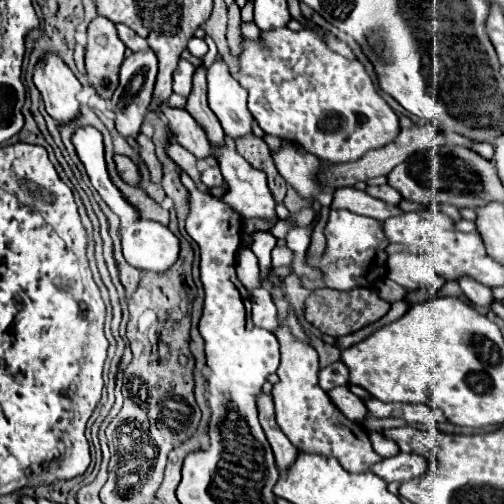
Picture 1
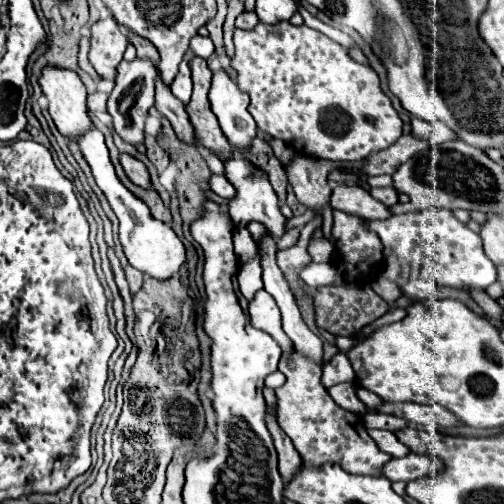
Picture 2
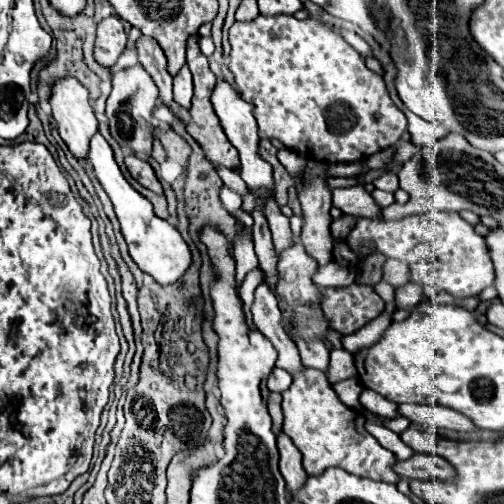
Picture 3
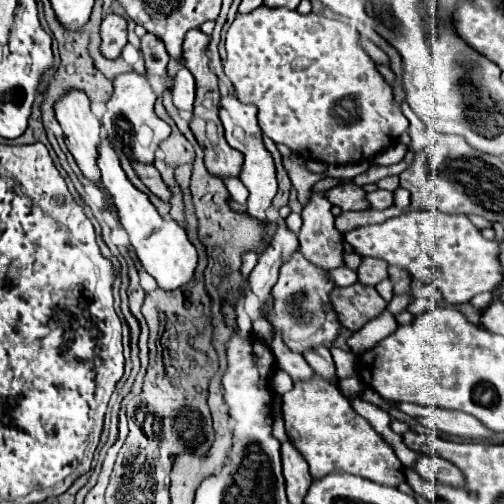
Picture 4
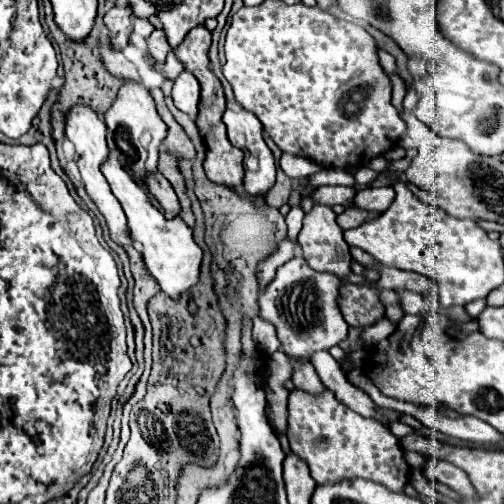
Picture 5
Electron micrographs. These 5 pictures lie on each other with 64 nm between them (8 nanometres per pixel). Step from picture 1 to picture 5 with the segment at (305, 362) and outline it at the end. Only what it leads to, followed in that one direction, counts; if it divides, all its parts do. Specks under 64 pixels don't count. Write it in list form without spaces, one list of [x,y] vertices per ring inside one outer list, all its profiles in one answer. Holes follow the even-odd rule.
[[[294,388],[288,396],[288,440],[296,452],[310,466],[310,476],[316,484],[332,480],[364,478],[378,482],[394,492],[402,492],[408,484],[408,464],[404,464],[402,448],[396,436],[372,418],[364,418],[344,406],[332,390],[324,388],[320,396]]]

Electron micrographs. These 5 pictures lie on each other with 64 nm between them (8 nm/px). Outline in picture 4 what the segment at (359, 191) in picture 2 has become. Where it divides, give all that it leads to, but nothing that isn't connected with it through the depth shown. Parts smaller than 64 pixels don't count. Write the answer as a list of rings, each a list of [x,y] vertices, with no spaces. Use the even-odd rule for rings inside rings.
[[[344,184],[344,186],[336,186],[328,192],[328,200],[342,208],[342,210],[368,210],[370,204],[366,200],[366,192],[364,188],[356,186],[356,184]]]

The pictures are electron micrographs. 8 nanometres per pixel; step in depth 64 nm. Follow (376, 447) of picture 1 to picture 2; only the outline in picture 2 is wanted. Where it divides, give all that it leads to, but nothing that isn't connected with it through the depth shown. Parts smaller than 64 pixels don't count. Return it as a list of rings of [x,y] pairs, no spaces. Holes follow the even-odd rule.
[[[368,430],[368,434],[370,434],[372,440],[376,442],[376,446],[378,446],[382,452],[386,452],[388,456],[402,458],[402,456],[406,456],[406,454],[410,452],[408,448],[404,448],[404,444],[400,444],[400,442],[396,440],[396,436],[394,436],[392,432],[388,432],[388,430]]]

